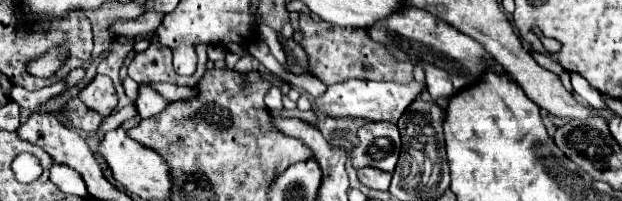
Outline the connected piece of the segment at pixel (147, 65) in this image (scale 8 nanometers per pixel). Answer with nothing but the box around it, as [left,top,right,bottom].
[128,42,206,84]

